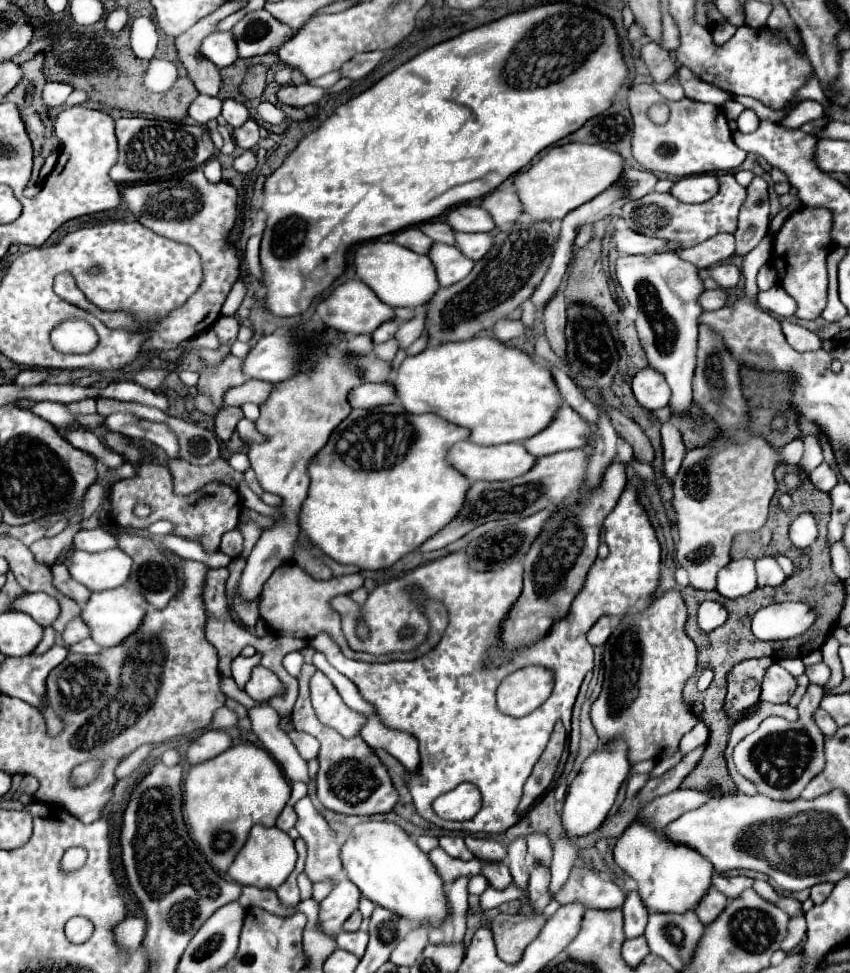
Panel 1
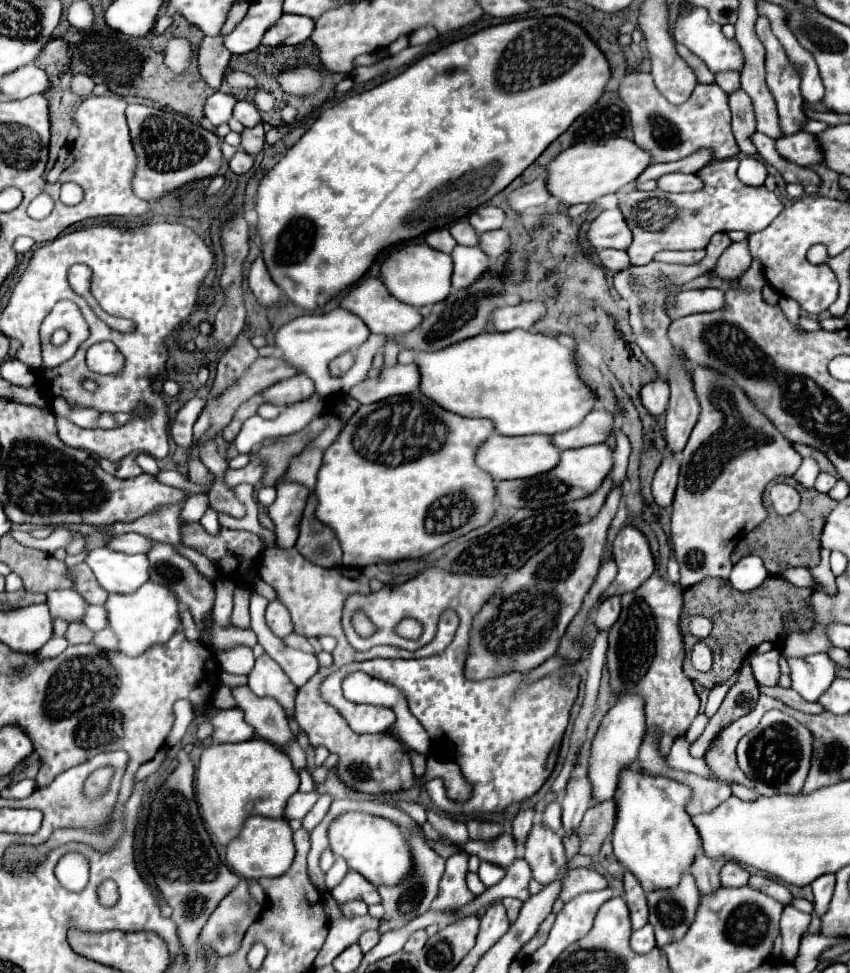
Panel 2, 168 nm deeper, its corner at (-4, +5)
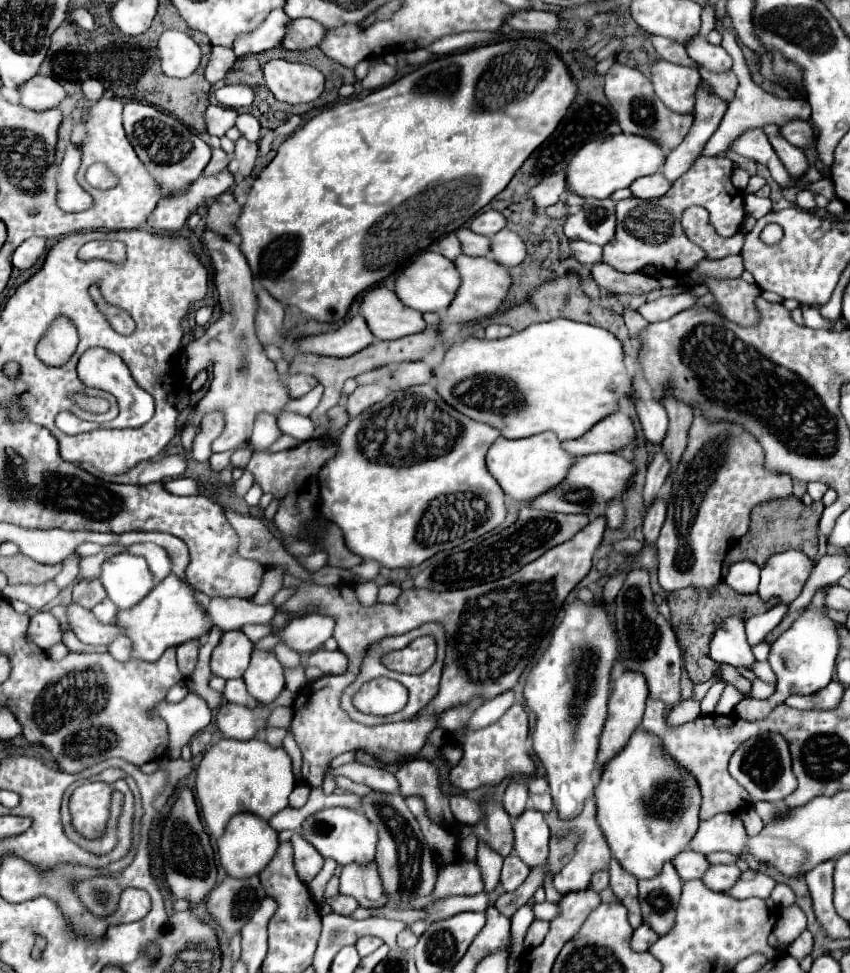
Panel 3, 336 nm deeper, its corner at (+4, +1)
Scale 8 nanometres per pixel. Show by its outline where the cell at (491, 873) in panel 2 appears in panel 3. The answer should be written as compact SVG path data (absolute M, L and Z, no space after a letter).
M484 841L478 843L478 865L482 869L484 875L484 889L490 893L498 887L500 881L500 869L502 869L502 857L488 849L488 845L484 845Z

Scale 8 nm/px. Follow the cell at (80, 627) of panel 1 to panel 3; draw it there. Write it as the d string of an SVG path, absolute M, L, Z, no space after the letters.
M104 599L100 605L96 605L94 609L92 609L92 613L96 615L96 619L98 621L102 621L102 623L112 623L114 621L114 617L116 617L116 613L118 613L118 609L116 609L116 605L112 605L112 601L108 601L108 599Z

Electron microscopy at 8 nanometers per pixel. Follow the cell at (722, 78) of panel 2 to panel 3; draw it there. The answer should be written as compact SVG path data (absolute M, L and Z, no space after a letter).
M692 37L686 45L686 53L692 57L692 61L698 61L706 65L710 71L726 71L732 67L732 57L726 53L724 47L714 47L702 37Z

